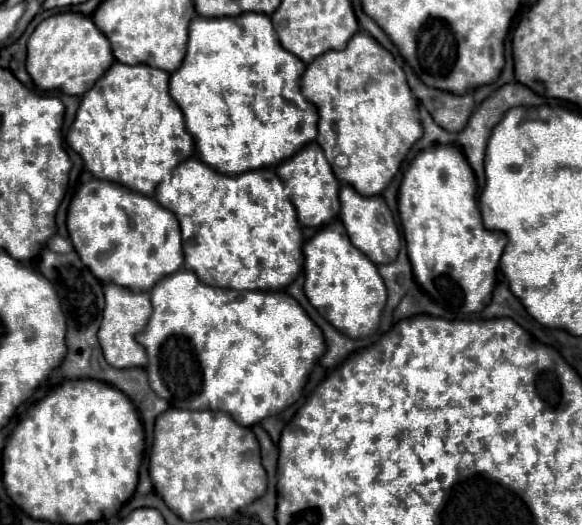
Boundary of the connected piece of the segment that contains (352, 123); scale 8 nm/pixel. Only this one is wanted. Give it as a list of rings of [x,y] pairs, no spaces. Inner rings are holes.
[[[359,31],[351,37],[345,49],[327,51],[307,65],[307,71],[301,79],[301,91],[305,99],[315,103],[319,109],[317,143],[323,147],[337,179],[351,183],[351,187],[355,187],[355,191],[359,191],[361,195],[381,195],[399,171],[413,143],[423,135],[417,99],[413,97],[405,73],[395,63],[393,55],[385,47],[381,47],[369,33]]]

